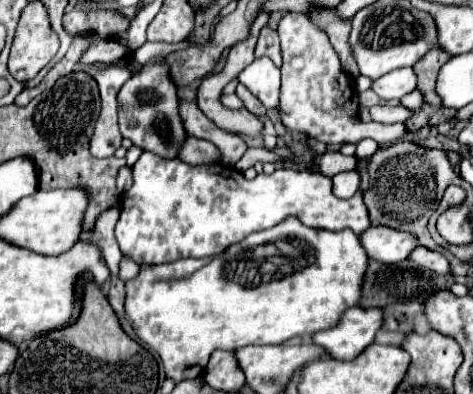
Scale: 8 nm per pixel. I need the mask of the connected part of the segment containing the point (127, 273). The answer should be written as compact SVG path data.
M121 259L121 271L119 271L119 277L123 281L131 281L135 279L135 275L139 275L139 265L135 265L131 259Z

